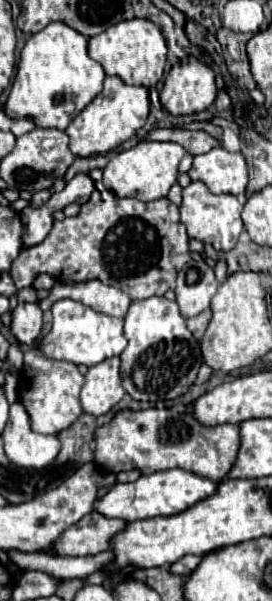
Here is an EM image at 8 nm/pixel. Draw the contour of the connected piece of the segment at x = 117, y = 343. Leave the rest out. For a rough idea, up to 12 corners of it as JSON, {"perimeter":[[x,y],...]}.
{"perimeter":[[75,300],[51,308],[39,350],[95,366],[119,356],[123,318]]}

